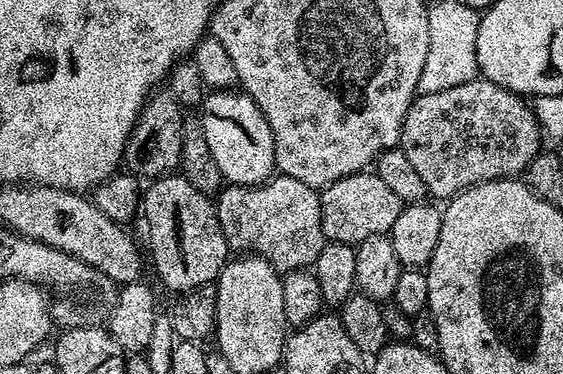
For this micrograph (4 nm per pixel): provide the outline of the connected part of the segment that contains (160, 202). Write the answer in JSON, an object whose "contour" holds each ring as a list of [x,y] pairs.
{"contour":[[[170,175],[156,178],[153,185],[143,193],[143,217],[149,224],[149,249],[153,252],[153,269],[157,277],[176,295],[190,293],[192,289],[202,289],[204,285],[216,282],[221,268],[230,260],[231,250],[223,235],[223,227],[217,218],[217,206],[208,193],[191,187],[184,175]]]}

